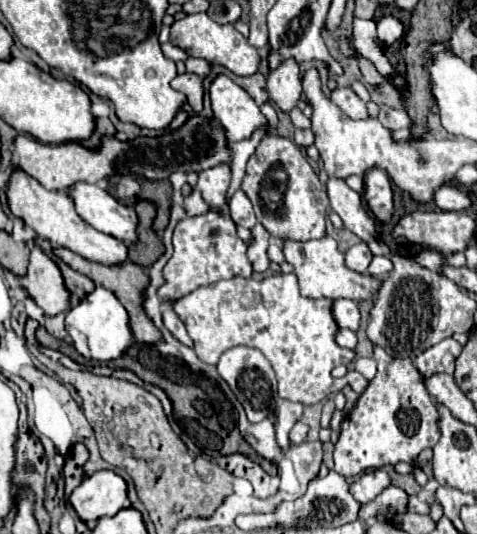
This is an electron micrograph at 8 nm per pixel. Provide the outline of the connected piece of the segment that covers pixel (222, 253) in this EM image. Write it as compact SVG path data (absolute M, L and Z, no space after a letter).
M218 165L218 167L206 169L198 175L196 189L202 193L202 199L206 201L206 205L210 209L204 215L184 217L178 221L178 225L174 229L174 237L172 237L174 253L162 269L162 275L166 281L158 289L158 295L164 301L174 301L178 297L192 293L194 289L198 289L202 285L210 285L220 279L230 279L236 275L244 275L244 277L252 275L252 267L246 257L246 245L236 235L236 225L228 215L228 201L226 201L228 185L230 185L230 167L228 165Z

